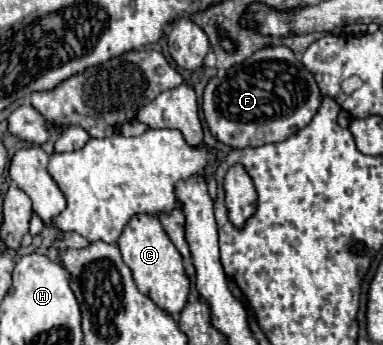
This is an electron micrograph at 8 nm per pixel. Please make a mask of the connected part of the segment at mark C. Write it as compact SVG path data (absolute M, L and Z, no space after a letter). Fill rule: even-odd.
M156 215L132 217L118 239L118 249L122 253L124 263L130 267L140 293L148 295L166 313L178 315L186 305L186 297L190 291L190 279L184 271L182 255L174 247L174 243L166 235L166 231L162 229L160 219Z

